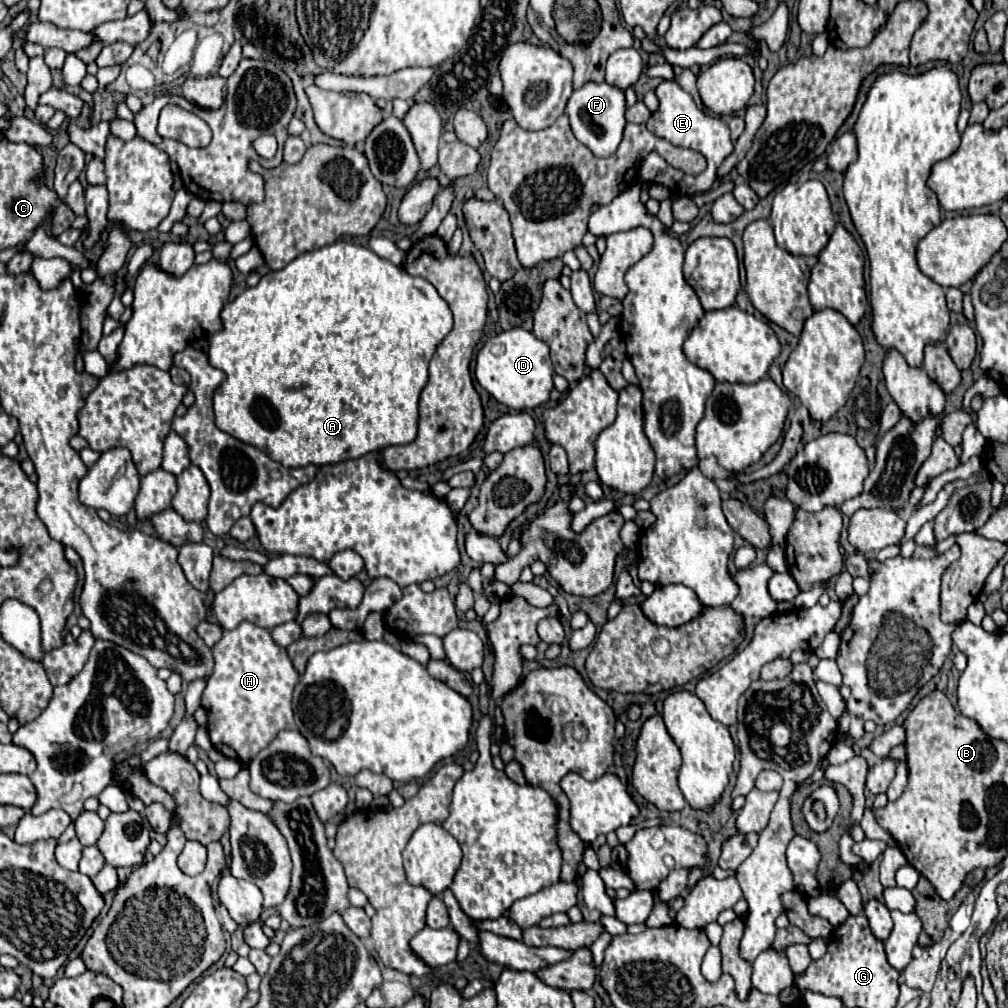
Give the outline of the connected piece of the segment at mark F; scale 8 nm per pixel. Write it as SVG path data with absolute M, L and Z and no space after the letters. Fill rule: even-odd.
M587 82L583 88L575 90L567 102L567 108L565 108L569 120L571 120L571 128L573 128L573 134L595 154L595 156L611 156L621 138L623 138L623 126L627 124L625 122L625 94L623 90L619 88L613 88L609 86L607 82L601 82L601 84L593 84L593 82Z

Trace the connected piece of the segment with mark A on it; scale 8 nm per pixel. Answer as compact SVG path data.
M335 242L323 246L319 250L305 252L289 262L283 270L267 272L255 288L247 288L233 302L225 304L221 312L223 330L215 332L209 338L209 362L225 372L223 384L215 390L213 406L215 406L215 424L231 434L233 438L251 444L263 450L269 458L281 462L287 468L299 468L307 464L323 466L337 464L343 460L359 458L375 450L383 450L393 444L409 444L417 436L419 424L419 394L427 384L427 366L443 342L443 338L453 328L453 316L445 304L445 300L437 294L437 290L423 278L409 276L401 266L395 266L383 258L379 258L368 246L352 242Z

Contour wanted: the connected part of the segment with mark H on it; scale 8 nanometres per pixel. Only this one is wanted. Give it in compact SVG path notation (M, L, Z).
M251 622L241 632L223 630L223 638L213 646L215 670L207 680L201 704L207 712L207 732L213 746L227 758L255 758L281 730L293 730L291 694L299 682L285 648L279 648L269 630Z

